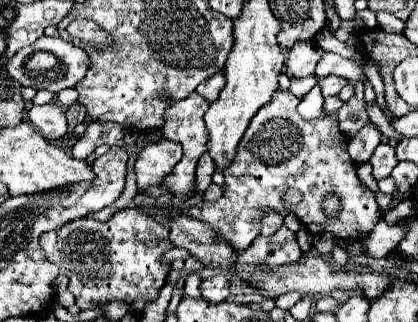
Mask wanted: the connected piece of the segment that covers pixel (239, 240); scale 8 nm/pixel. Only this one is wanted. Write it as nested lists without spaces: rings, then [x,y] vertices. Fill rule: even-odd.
[[[275,92],[273,98],[253,116],[247,132],[243,134],[233,162],[225,168],[223,196],[215,202],[203,200],[199,206],[185,210],[189,218],[209,222],[221,238],[229,238],[229,246],[241,252],[261,230],[261,214],[271,208],[279,214],[295,212],[311,234],[333,232],[341,240],[361,240],[369,236],[373,226],[381,220],[381,208],[375,192],[365,188],[357,178],[357,164],[347,154],[347,138],[337,126],[335,114],[325,114],[319,120],[305,120],[297,112],[299,98],[287,92]],[[295,188],[303,194],[299,204],[285,204],[285,192]],[[335,192],[343,200],[337,218],[327,220],[321,210],[321,198]]]

